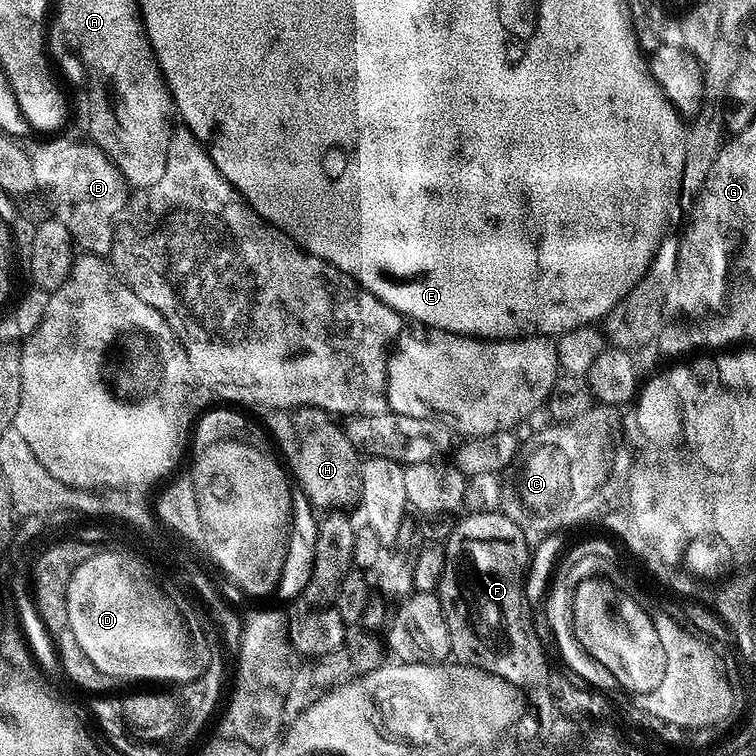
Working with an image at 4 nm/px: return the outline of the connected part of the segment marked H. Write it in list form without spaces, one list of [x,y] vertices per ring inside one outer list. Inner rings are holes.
[[[298,408],[294,412],[298,430],[297,454],[294,459],[296,465],[296,480],[300,483],[299,491],[305,494],[313,506],[320,504],[324,510],[348,510],[351,504],[359,505],[360,501],[360,466],[361,453],[350,442],[350,438],[344,433],[339,423],[335,424],[333,413],[324,412],[321,408]]]

